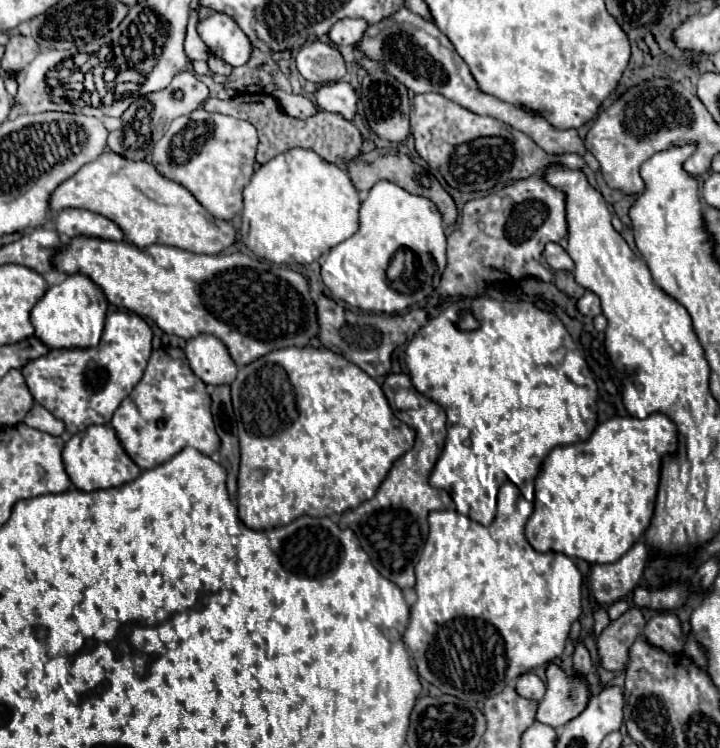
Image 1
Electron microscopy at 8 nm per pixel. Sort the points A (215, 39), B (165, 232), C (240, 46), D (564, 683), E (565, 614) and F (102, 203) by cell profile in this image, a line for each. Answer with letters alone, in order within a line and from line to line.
A C
B F
D
E

